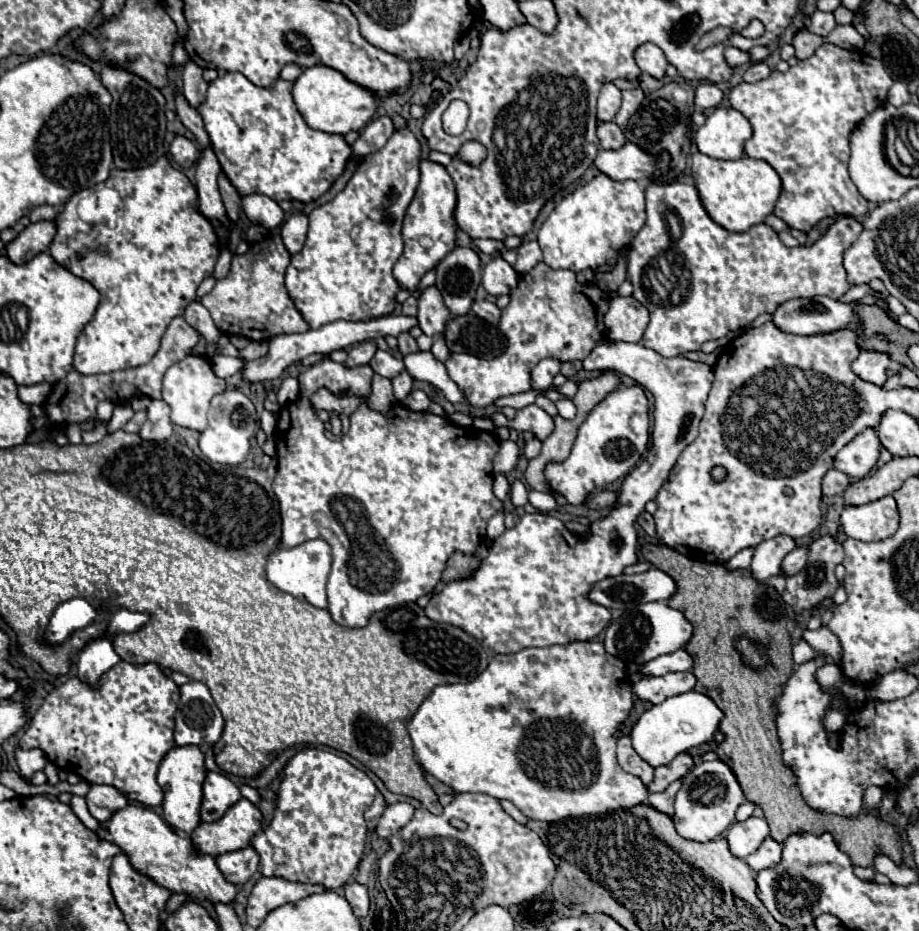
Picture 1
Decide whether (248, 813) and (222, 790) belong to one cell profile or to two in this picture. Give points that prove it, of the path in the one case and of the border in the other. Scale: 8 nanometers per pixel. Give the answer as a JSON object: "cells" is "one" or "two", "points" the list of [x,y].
{"cells":"two","points":[[201,821],[210,823],[219,820],[232,804],[243,798]]}

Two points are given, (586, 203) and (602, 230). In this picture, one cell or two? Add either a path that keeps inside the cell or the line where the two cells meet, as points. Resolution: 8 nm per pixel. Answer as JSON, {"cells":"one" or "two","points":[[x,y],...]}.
{"cells":"one","points":[[592,221]]}

